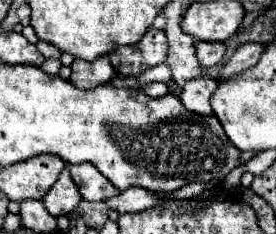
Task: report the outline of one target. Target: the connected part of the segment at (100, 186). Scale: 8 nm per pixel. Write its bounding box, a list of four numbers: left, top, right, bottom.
[67,162,119,202]

